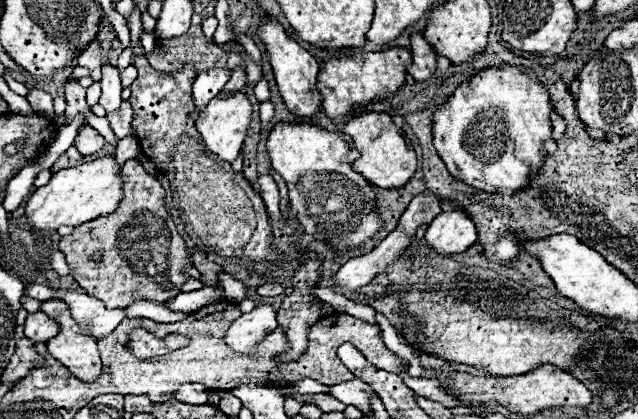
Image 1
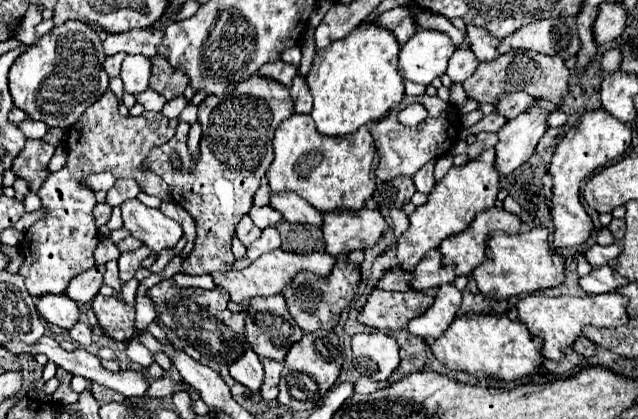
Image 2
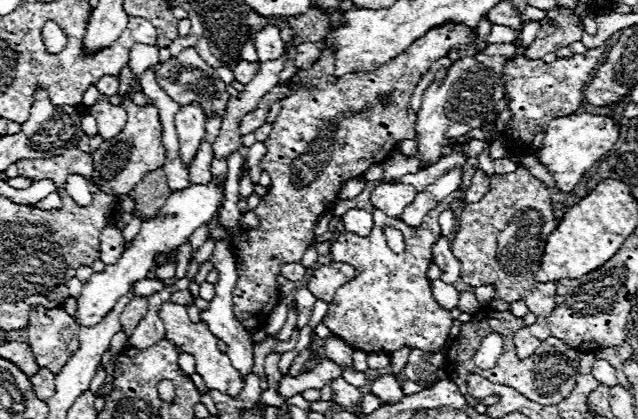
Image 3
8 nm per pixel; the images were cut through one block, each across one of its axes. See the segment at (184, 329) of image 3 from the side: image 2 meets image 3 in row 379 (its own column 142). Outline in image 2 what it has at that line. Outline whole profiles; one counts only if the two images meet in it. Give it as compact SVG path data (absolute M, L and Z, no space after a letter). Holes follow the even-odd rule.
M138 198L124 202L120 208L130 234L156 252L172 248L182 238L182 226L176 220L164 216L158 208L144 206Z

